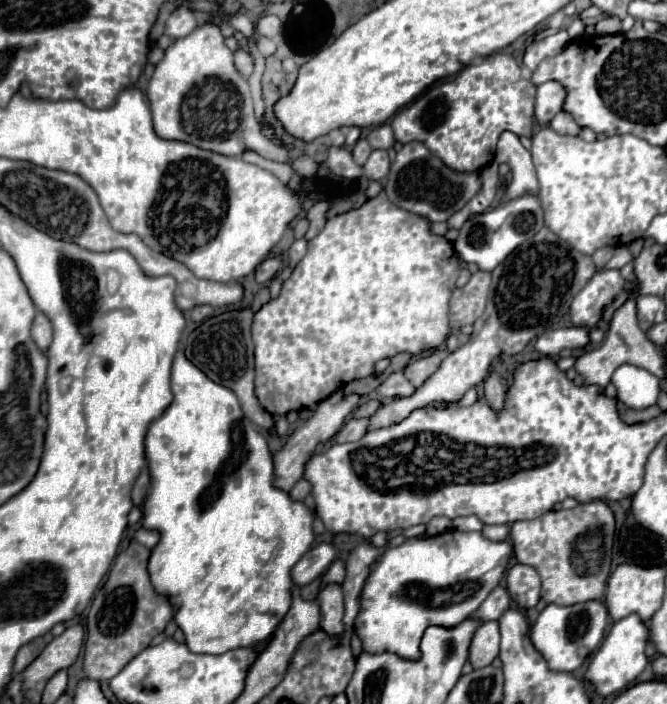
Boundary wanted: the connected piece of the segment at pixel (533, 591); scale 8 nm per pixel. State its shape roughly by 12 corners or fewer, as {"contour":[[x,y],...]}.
{"contour":[[514,564],[506,588],[520,608],[540,600],[540,578],[530,566]]}

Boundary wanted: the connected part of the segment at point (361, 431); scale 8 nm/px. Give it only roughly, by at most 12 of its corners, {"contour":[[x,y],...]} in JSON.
{"contour":[[350,418],[336,442],[356,442],[368,432],[370,418]]}

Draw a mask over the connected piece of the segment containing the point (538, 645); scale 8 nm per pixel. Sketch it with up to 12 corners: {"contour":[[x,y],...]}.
{"contour":[[600,600],[548,604],[530,628],[550,670],[572,672],[600,646]]}

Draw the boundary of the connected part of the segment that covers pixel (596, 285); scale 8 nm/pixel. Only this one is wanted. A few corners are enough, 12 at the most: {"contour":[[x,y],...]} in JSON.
{"contour":[[618,270],[594,274],[576,294],[570,318],[594,326],[624,288]]}

